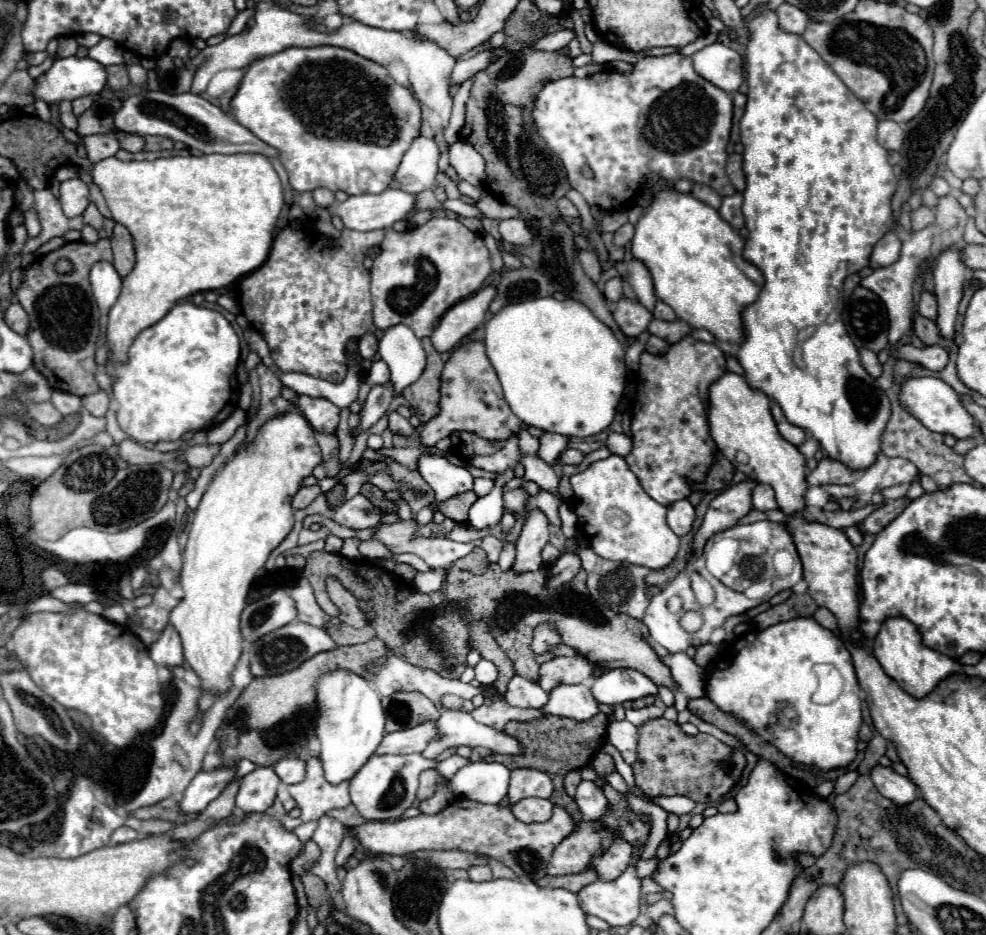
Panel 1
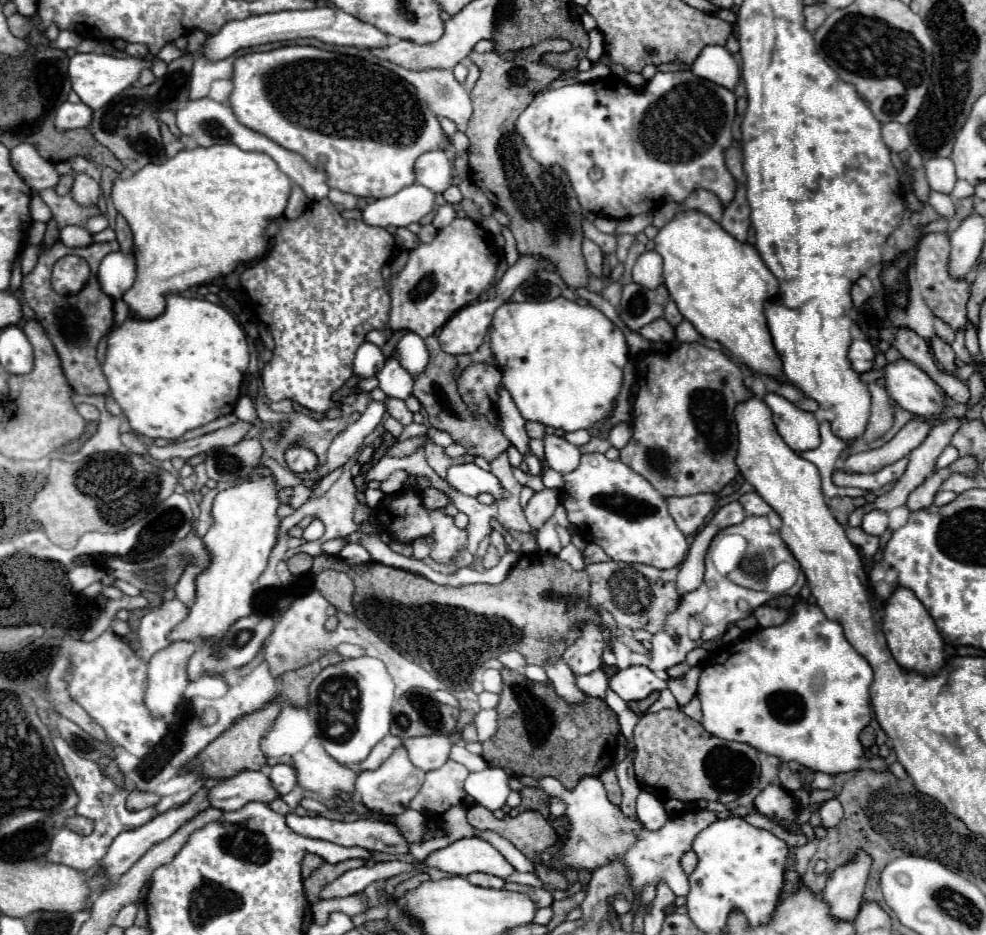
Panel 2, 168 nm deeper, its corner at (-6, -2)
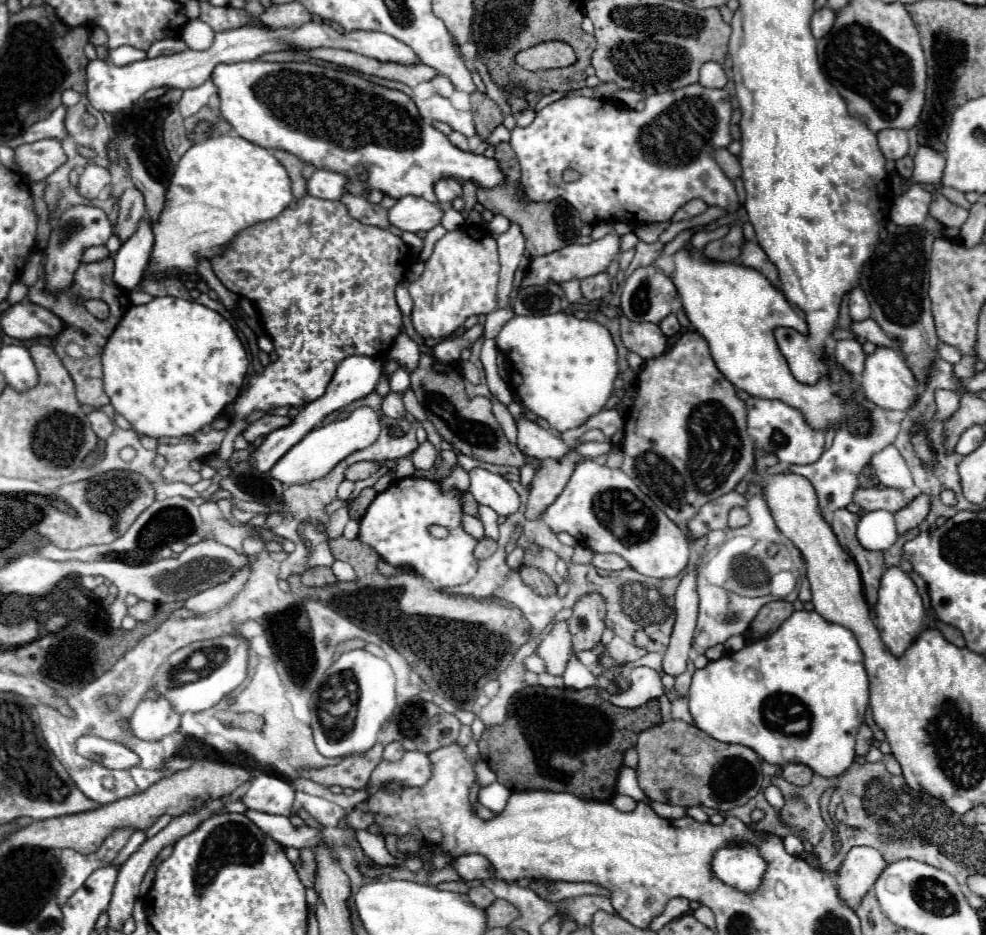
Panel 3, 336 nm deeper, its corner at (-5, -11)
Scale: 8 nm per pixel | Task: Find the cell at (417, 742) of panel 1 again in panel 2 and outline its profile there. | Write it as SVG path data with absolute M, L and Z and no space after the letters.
M386 735L374 749L372 749L372 753L362 761L362 763L358 763L358 771L372 771L372 769L378 769L388 757L390 757L390 753L396 749L396 747L400 747L402 745L402 739L398 739L398 737L394 737L394 735Z

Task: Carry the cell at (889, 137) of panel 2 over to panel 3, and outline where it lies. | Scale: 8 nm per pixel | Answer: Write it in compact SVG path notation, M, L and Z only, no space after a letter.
M881 130L877 138L879 138L879 148L887 160L899 160L907 156L909 140L905 130Z

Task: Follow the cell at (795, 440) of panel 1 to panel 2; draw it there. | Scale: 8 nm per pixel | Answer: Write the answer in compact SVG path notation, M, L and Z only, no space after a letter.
M770 391L764 395L762 401L770 407L776 431L792 451L802 453L818 447L820 431L814 413L802 411L782 395Z

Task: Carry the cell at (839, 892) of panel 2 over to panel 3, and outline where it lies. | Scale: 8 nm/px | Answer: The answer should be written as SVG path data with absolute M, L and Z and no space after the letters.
M851 848L847 858L837 870L835 886L841 902L853 910L861 904L867 890L875 884L877 876L883 872L885 862L875 848Z

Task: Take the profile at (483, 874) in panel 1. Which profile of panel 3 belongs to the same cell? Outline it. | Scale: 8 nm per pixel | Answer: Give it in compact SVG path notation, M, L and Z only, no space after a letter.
M483 884L469 888L467 896L469 896L469 900L471 900L475 906L479 906L479 908L487 908L487 906L493 904L493 900L495 900L495 894L493 894L489 888L485 888Z

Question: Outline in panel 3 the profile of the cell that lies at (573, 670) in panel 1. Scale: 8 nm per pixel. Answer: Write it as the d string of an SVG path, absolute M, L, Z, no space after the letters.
M587 594L583 596L575 606L573 606L573 616L569 618L569 632L573 636L573 646L575 650L587 650L587 648L593 648L601 642L601 634L605 630L605 602L599 594Z

